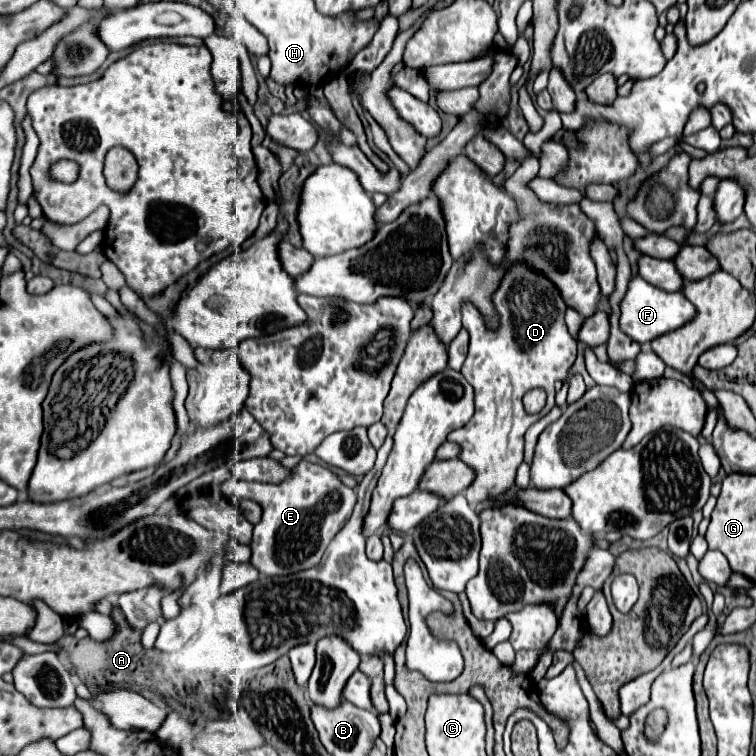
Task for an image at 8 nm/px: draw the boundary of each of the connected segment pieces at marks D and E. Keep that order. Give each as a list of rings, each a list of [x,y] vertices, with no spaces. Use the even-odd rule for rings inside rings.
[[[524,260],[510,262],[508,268],[504,270],[498,290],[492,294],[492,302],[498,312],[498,328],[488,328],[484,314],[472,302],[462,304],[462,326],[470,334],[470,352],[460,372],[474,388],[476,412],[466,426],[448,434],[450,442],[458,442],[462,446],[460,460],[476,468],[476,480],[472,482],[472,486],[468,486],[462,492],[466,500],[472,504],[494,500],[496,496],[506,494],[514,486],[516,470],[520,462],[524,460],[524,432],[536,420],[540,420],[542,416],[550,412],[550,408],[554,406],[554,384],[556,380],[566,380],[568,370],[576,360],[576,342],[568,334],[568,328],[564,322],[564,312],[568,306],[564,304],[564,298],[560,290],[556,288],[556,284],[548,276],[544,276],[540,270],[528,266]],[[532,388],[544,388],[548,394],[548,402],[544,410],[538,414],[526,414],[522,410],[522,396]]]
[[[302,460],[288,480],[280,484],[252,484],[244,494],[262,506],[262,520],[254,526],[250,544],[250,562],[264,576],[286,576],[318,566],[328,544],[348,522],[358,498],[334,472],[308,460]]]

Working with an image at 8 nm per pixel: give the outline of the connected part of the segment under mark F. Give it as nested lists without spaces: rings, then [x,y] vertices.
[[[640,276],[632,278],[632,282],[628,286],[628,292],[626,292],[626,296],[620,304],[620,312],[622,312],[620,328],[640,344],[650,342],[656,336],[668,334],[672,330],[678,330],[678,328],[686,326],[688,322],[692,322],[694,316],[696,316],[696,308],[692,306],[692,302],[688,302],[688,298],[682,292],[678,292],[678,294],[664,292],[664,290],[648,284]]]

